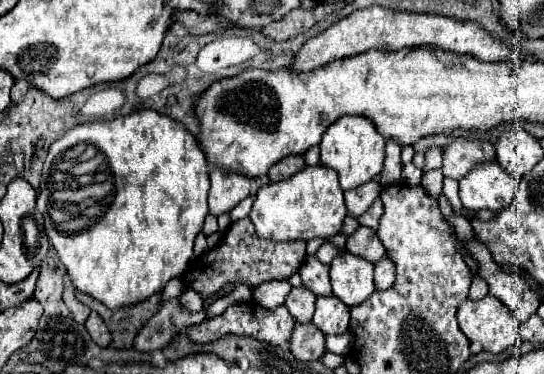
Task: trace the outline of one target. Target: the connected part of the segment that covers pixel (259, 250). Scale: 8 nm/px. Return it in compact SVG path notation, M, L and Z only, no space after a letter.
M248 217L230 223L228 231L224 233L222 241L208 253L196 257L188 271L184 273L186 289L194 289L202 299L216 295L226 283L248 283L252 287L272 281L272 279L288 279L296 273L306 259L306 243L292 241L292 243L274 243L262 241L252 225L248 225Z

